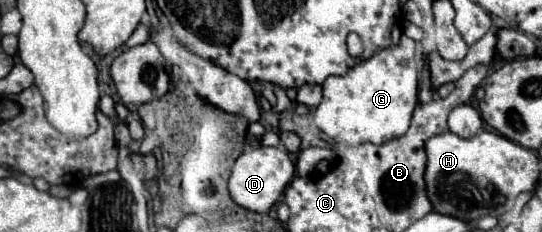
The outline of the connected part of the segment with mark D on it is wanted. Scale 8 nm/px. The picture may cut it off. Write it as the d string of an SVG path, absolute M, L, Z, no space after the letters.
M255 147L255 149L245 149L239 159L235 161L235 167L231 171L229 177L229 193L231 199L249 209L249 211L257 211L257 213L267 213L275 201L283 195L285 187L289 185L289 181L295 175L295 163L289 157L289 151L285 151L283 147Z

